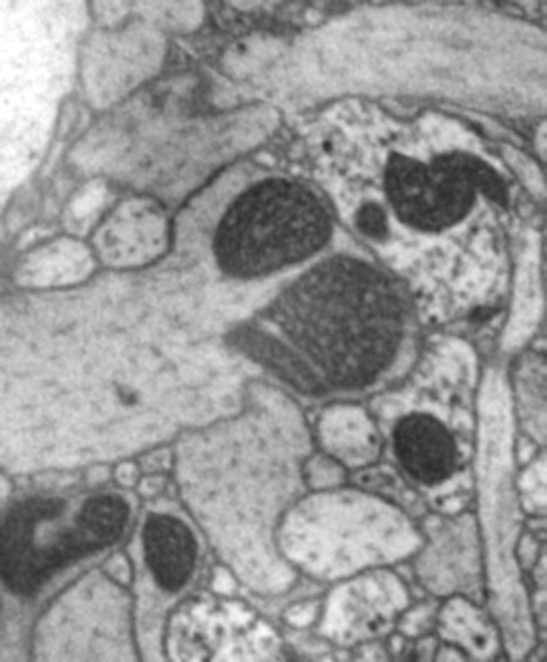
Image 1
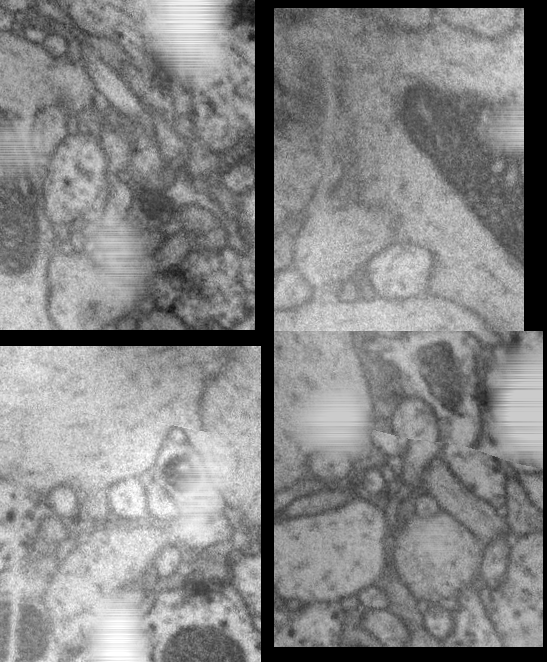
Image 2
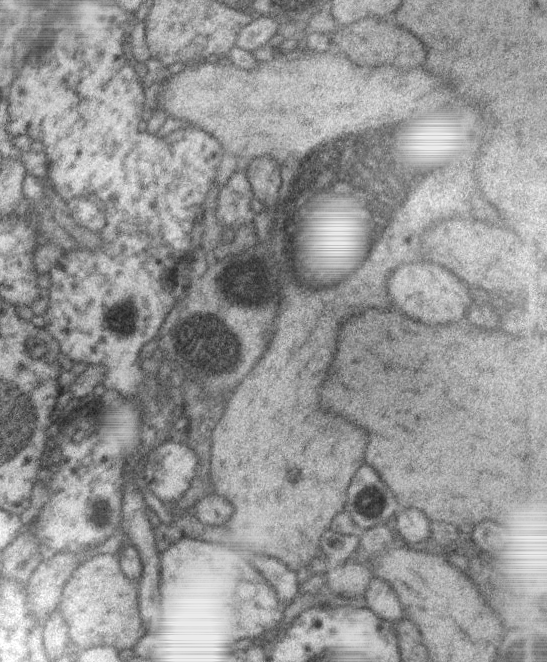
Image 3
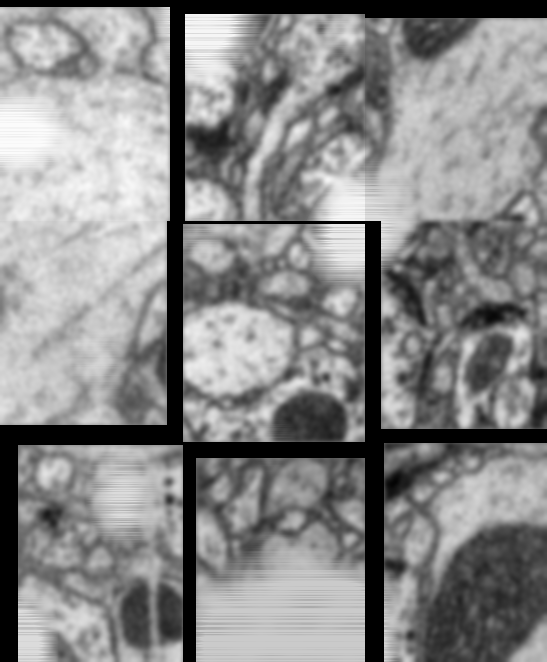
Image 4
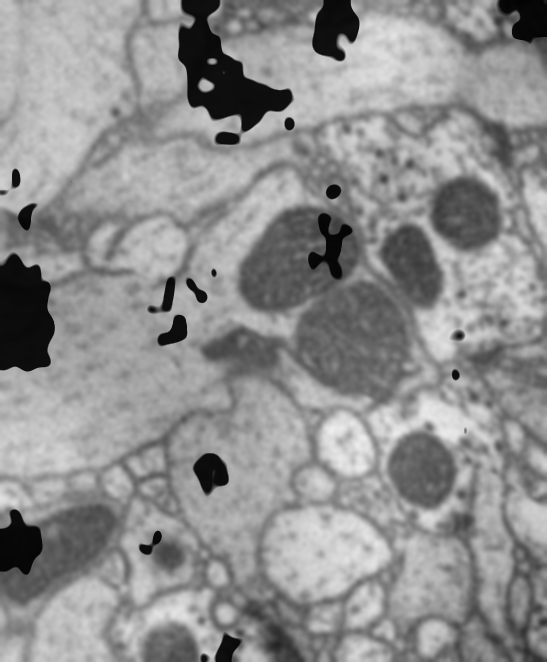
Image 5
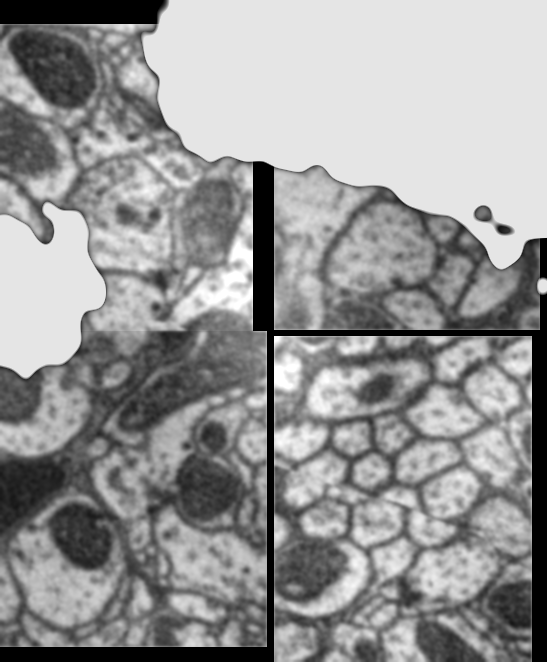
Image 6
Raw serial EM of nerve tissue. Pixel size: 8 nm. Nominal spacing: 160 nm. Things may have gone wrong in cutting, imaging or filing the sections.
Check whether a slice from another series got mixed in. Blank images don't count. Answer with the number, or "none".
6

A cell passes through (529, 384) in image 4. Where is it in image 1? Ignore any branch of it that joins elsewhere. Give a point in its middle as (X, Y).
(344, 431)

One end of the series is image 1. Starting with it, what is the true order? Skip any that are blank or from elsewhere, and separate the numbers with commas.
1, 5, 3, 2, 4

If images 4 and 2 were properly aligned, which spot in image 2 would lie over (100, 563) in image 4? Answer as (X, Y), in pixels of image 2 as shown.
(66, 582)

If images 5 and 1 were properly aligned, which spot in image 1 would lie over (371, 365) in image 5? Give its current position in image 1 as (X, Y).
(339, 340)

